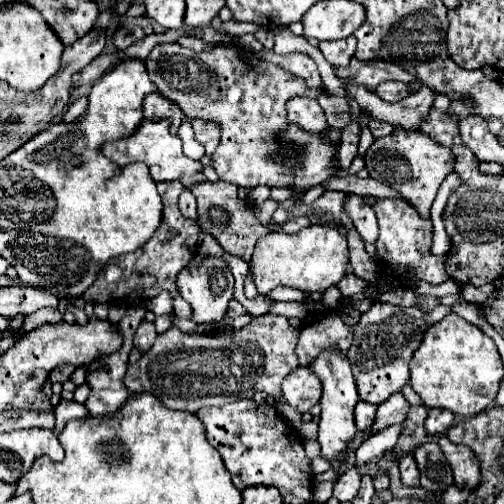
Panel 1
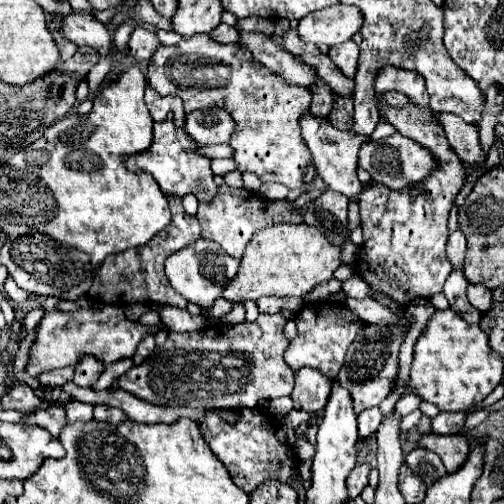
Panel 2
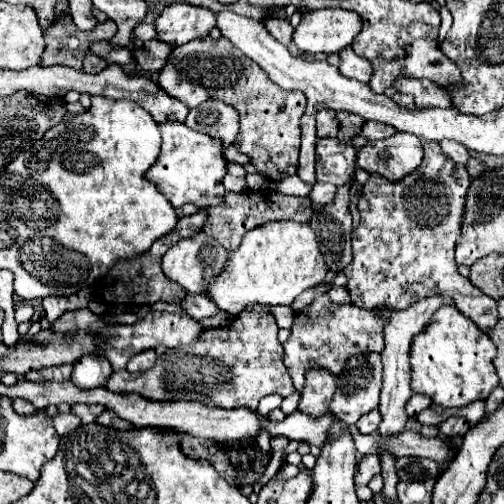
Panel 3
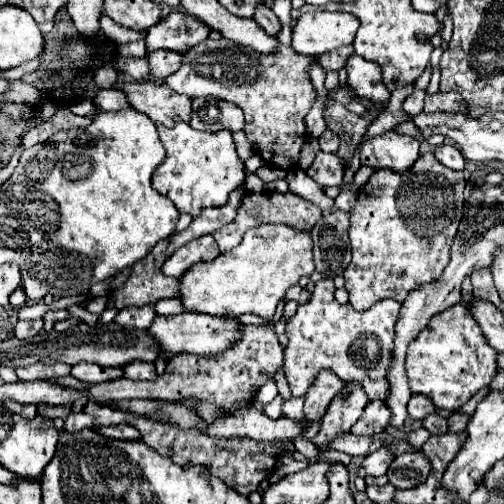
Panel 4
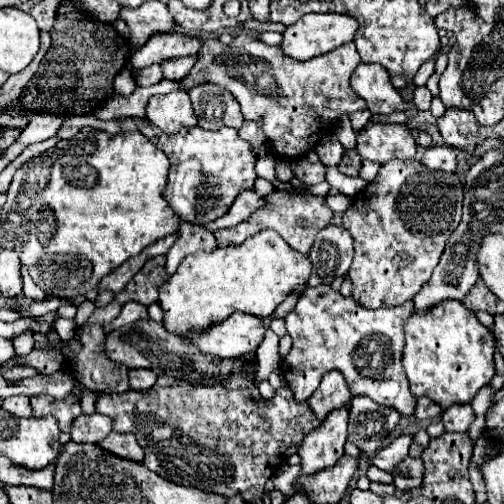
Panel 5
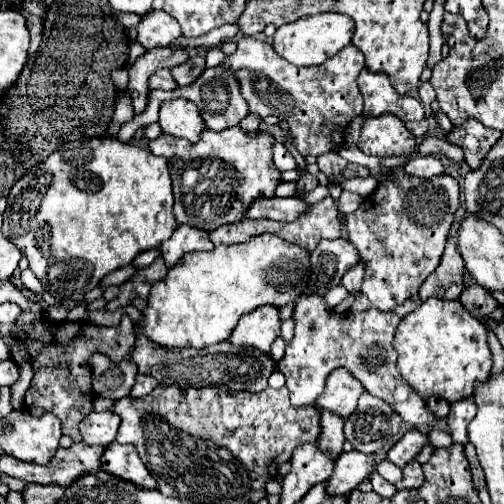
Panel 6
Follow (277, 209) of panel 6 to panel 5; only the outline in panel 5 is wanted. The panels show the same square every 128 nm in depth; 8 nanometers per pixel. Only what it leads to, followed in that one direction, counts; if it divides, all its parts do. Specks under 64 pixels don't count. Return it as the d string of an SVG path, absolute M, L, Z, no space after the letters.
M244 190L244 192L240 192L238 198L234 200L230 212L226 212L224 216L220 216L220 218L214 220L214 222L208 222L208 224L206 224L206 230L216 232L216 230L220 230L220 228L236 226L236 224L244 222L252 212L256 212L258 208L262 208L262 204L264 204L264 198L262 198L262 196L258 196L258 194L252 192L252 190Z

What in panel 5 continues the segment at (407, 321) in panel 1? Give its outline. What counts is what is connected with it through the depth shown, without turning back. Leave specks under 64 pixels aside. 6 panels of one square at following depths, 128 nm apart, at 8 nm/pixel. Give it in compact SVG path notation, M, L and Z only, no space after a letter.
M344 404L342 408L332 410L332 414L326 416L318 428L306 434L302 446L298 448L302 458L302 474L310 476L318 470L330 468L344 454L348 416L350 404Z

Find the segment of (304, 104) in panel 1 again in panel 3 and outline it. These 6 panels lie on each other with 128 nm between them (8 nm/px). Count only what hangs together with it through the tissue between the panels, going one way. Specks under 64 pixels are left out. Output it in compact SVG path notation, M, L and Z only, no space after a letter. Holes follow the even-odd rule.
M366 122L360 136L364 136L366 140L380 140L380 138L386 138L390 134L394 134L396 128L388 128L386 124L380 124L380 122ZM320 138L316 142L316 178L318 182L332 182L344 186L354 180L356 148L340 138Z

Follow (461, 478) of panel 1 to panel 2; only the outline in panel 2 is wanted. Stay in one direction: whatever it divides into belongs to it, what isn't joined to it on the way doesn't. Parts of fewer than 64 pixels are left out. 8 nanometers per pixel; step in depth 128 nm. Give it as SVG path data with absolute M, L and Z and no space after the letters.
M428 434L428 436L422 436L418 440L418 444L422 448L434 450L442 458L442 462L450 474L464 466L464 460L468 458L468 452L470 452L470 444L466 440L460 440L458 434L454 434L454 436Z

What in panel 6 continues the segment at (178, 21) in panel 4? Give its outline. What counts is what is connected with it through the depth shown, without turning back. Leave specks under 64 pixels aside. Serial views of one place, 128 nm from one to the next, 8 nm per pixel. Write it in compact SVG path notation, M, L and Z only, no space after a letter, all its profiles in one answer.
M152 48L146 50L136 62L130 66L130 94L134 112L140 114L148 104L148 76L158 68L174 68L188 60L186 48Z

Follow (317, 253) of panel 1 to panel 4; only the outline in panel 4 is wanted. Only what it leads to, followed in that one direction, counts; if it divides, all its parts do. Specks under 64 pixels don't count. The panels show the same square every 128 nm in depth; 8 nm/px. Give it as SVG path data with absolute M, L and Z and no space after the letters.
M262 224L244 234L242 242L230 252L220 254L212 264L196 264L180 280L180 300L186 312L204 312L212 316L240 316L246 312L272 320L276 304L284 294L314 272L310 232L288 224Z

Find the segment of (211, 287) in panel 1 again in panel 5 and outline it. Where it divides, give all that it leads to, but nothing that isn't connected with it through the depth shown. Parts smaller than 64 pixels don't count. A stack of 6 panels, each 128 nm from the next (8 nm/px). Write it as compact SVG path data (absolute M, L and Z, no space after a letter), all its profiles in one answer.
M180 224L180 236L176 244L166 254L166 272L174 274L178 264L194 252L212 252L216 250L216 238L212 232L208 232L204 226L192 226L192 224Z

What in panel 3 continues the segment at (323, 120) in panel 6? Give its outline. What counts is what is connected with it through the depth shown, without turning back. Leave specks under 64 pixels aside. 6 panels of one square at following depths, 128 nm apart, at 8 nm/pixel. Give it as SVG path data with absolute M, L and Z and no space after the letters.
M210 38L208 50L198 46L200 40L192 40L184 46L176 46L168 56L164 68L158 72L158 86L176 100L182 100L188 108L196 108L204 100L222 100L234 106L240 114L240 132L234 146L246 154L252 166L268 180L280 182L298 168L300 152L300 118L306 112L306 96L302 92L288 92L272 84L272 80L248 60L230 40Z

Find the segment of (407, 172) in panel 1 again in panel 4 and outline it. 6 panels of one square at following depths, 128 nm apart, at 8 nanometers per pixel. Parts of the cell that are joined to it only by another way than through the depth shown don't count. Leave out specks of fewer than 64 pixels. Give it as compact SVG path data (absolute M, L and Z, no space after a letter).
M386 132L382 136L362 142L360 162L374 170L394 170L404 172L412 168L418 158L420 142L412 136L402 136L396 132Z

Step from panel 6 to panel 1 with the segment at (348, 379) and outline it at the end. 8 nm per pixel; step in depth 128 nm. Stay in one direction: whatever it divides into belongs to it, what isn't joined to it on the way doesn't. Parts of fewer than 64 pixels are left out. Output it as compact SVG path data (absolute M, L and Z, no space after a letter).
M296 368L284 378L282 384L284 400L298 412L308 412L320 400L320 380L306 368Z

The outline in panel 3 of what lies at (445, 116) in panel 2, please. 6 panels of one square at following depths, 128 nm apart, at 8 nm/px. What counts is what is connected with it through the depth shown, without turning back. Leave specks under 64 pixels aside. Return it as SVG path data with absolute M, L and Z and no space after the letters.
M442 140L440 146L442 146L444 154L448 154L448 158L452 158L452 160L454 160L456 164L460 164L460 166L464 166L464 164L468 162L468 158L470 158L468 148L462 146L462 144L458 144L456 140Z

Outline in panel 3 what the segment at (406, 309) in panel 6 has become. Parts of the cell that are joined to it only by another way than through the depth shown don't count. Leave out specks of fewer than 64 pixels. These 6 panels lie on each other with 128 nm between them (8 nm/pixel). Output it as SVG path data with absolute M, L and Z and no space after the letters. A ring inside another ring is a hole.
M328 296L316 298L308 308L296 312L292 324L292 336L284 346L284 364L294 380L294 386L302 390L304 372L308 368L326 368L332 374L340 374L348 356L360 354L364 350L382 352L384 338L382 326L388 318L388 308L362 310L354 304L336 304ZM382 314L382 318L378 318Z

